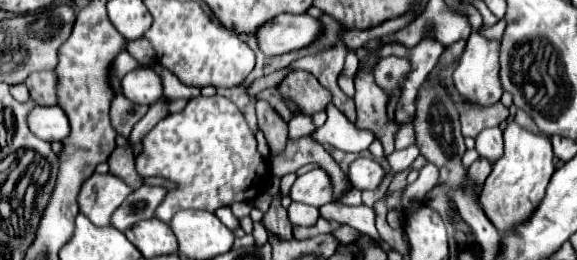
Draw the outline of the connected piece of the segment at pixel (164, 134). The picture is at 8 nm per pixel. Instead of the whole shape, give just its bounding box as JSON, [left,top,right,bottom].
[136,95,268,223]

